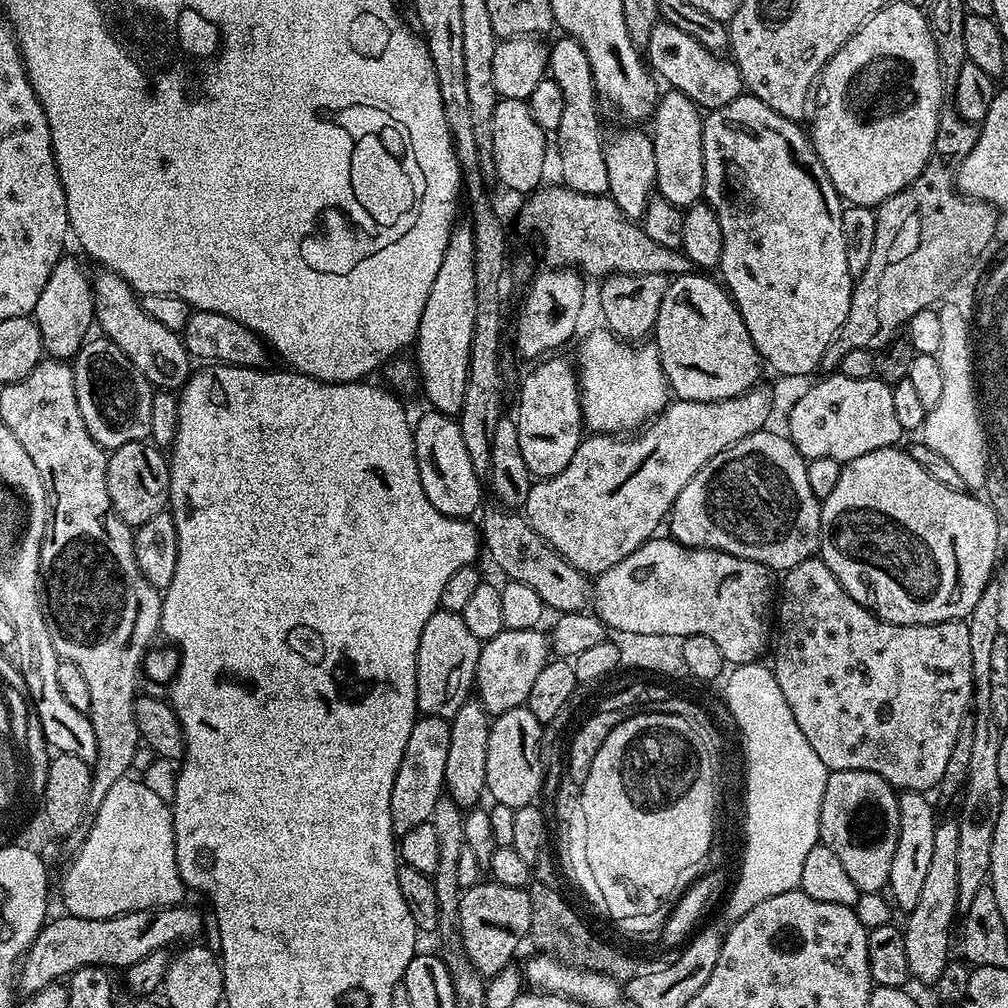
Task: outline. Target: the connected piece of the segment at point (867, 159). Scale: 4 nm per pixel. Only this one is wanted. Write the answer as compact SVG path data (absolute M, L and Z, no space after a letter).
M890 2L882 10L878 10L878 14L870 17L828 60L828 63L819 69L818 79L814 84L814 98L816 94L816 104L820 107L820 113L812 120L812 148L816 151L821 166L824 167L822 172L830 185L831 191L841 201L848 200L844 202L852 206L875 209L884 200L889 200L891 196L898 194L906 185L912 184L914 178L918 178L920 171L927 166L929 160L933 159L934 156L938 118L940 117L941 107L945 103L944 83L946 83L946 80L938 66L938 54L934 50L934 38L928 29L928 17L921 9L915 8L910 2L904 2L904 4Z

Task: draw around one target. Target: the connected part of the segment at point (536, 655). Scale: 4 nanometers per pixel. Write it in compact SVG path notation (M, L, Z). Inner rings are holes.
M505 630L481 643L474 692L480 695L478 703L489 717L501 716L527 701L534 678L538 678L542 666L550 659L550 646L542 633L540 630Z

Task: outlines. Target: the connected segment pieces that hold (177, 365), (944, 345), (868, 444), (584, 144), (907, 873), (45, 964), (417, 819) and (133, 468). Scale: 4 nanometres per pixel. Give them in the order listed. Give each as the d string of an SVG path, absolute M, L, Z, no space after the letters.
M104 272L104 284L95 285L92 292L92 311L95 323L103 335L118 346L130 362L147 378L148 383L160 390L176 390L190 375L190 357L183 339L177 333L166 330L144 309L141 297L132 291L131 284L115 272Z
M954 306L938 308L940 320L940 348L936 355L942 375L941 397L938 405L927 411L922 428L922 440L934 452L957 471L964 485L971 491L979 491L989 483L984 476L984 448L980 448L980 428L976 428L974 397L972 394L972 360L966 350L964 322Z
M828 374L822 379L825 380L806 389L788 412L786 435L801 456L808 460L834 458L847 462L901 443L900 412L896 409L893 385L875 378L863 380L839 374Z
M560 38L555 45L551 45L548 53L548 72L550 79L558 82L562 89L562 98L566 102L565 109L562 110L562 122L558 122L554 139L556 148L560 151L560 176L563 187L571 192L584 194L586 196L602 196L608 191L608 179L606 178L606 158L604 157L605 137L600 136L600 116L596 113L596 100L592 97L594 93L594 79L592 77L592 67L586 58L584 48L577 40L571 38Z
M901 791L898 796L898 814L900 815L900 833L898 846L894 850L894 862L890 862L887 891L890 900L901 913L907 914L918 906L918 897L926 878L926 870L930 866L930 857L934 854L934 830L938 825L938 817L932 809L929 797L923 792Z
M169 906L146 912L128 912L124 916L111 916L106 919L86 919L81 916L62 914L60 918L47 921L39 934L28 947L18 970L18 980L24 983L28 996L33 996L46 987L71 975L81 967L103 967L108 970L123 970L134 962L146 958L151 952L171 949L171 944L192 942L200 932L200 916L192 908Z
M421 715L410 730L410 742L402 754L394 790L390 794L390 818L397 837L407 834L414 826L429 823L432 811L445 791L446 750L450 750L451 723L441 716Z
M135 440L115 449L108 456L106 466L106 490L110 494L112 508L129 526L150 522L159 512L165 511L168 502L168 465L159 447L151 442Z

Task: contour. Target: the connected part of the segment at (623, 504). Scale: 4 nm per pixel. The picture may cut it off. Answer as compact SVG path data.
M753 386L738 396L714 402L673 399L657 415L660 417L639 433L641 436L633 444L624 440L628 438L613 438L608 434L592 434L581 439L566 470L562 470L557 476L541 479L529 487L522 509L524 519L552 551L579 572L595 578L601 572L610 570L610 566L622 562L622 558L634 554L634 550L657 535L656 527L663 520L665 523L666 517L671 513L672 503L676 501L678 494L682 494L686 482L690 482L690 478L694 478L694 474L702 470L707 460L714 458L714 454L723 452L729 444L759 432L767 425L764 423L772 412L772 396L760 387Z

